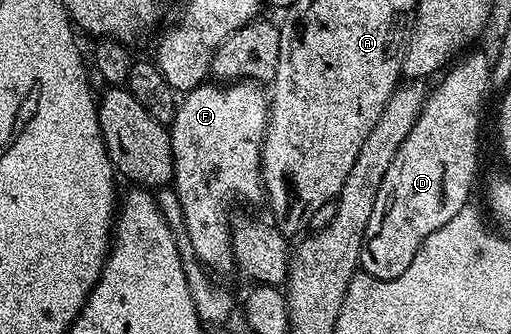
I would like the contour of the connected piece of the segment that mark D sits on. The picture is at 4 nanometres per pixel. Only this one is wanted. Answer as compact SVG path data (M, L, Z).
M481 52L464 56L436 81L437 89L426 95L415 126L411 126L411 134L403 138L399 150L395 150L395 158L391 158L391 166L387 166L387 174L383 174L383 182L379 182L375 206L363 234L359 265L360 271L371 274L376 280L399 278L399 274L411 266L411 258L415 258L425 239L435 234L439 226L447 226L447 222L451 222L451 218L455 218L455 214L459 214L459 210L470 203L469 191L477 176L477 135L481 132L481 107L485 104L485 91L489 92L491 88L491 60Z

